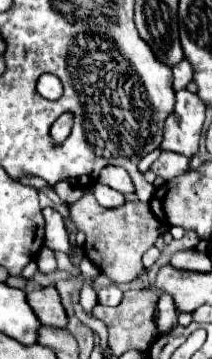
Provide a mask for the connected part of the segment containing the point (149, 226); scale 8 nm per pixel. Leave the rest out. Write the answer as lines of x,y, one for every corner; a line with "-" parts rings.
84,188
82,198
68,204
68,210
70,210
68,216
70,222
86,234
84,256
90,262
94,262
100,268
100,272
110,278
110,282
126,284
146,272
142,264
142,254
148,248
152,248
160,236
158,232
160,222
154,220
154,214
150,212
148,204
134,200
134,202
126,202
122,208
106,210
96,202
92,188

